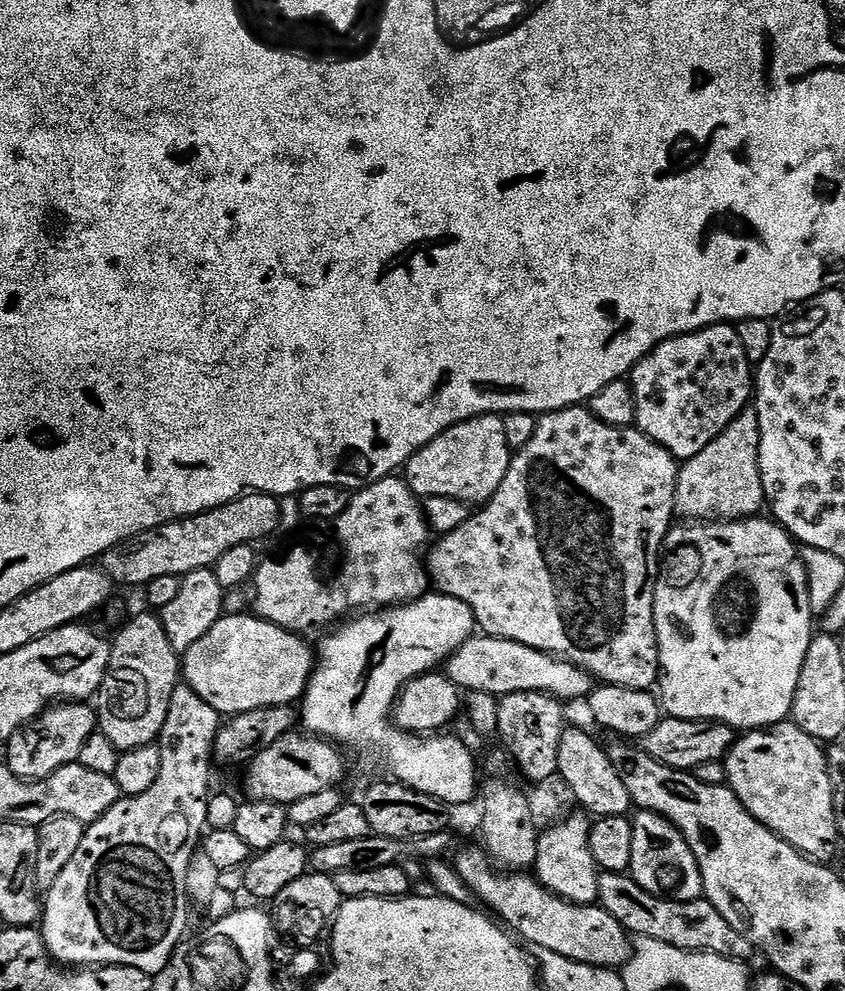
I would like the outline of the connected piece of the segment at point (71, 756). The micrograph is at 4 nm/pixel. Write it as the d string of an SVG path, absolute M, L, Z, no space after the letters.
M60 702L49 706L35 720L15 732L6 745L8 769L19 780L41 780L62 766L75 764L82 754L82 742L97 731L98 717L91 707L84 702Z

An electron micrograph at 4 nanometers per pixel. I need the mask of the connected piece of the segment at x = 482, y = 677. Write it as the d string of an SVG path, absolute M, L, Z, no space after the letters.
M473 636L446 662L445 673L463 691L482 692L497 698L518 692L546 692L561 702L583 701L592 693L593 677L583 668L549 652L493 636Z

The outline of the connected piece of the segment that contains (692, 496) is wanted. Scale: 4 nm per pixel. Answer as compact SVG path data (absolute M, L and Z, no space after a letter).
M749 406L735 416L694 458L680 464L680 477L676 483L676 510L688 522L719 522L746 520L765 507L760 473L760 427L755 407Z

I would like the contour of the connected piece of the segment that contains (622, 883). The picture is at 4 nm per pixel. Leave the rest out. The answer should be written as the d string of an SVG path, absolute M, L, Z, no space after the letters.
M601 872L598 894L599 907L618 918L620 925L633 937L658 938L658 942L678 946L687 952L709 952L741 962L747 961L748 955L753 955L752 943L738 930L734 930L734 926L730 926L730 922L726 922L726 918L714 910L709 900L667 900L664 896L655 896L642 890L642 886L638 886L631 875L618 872Z

